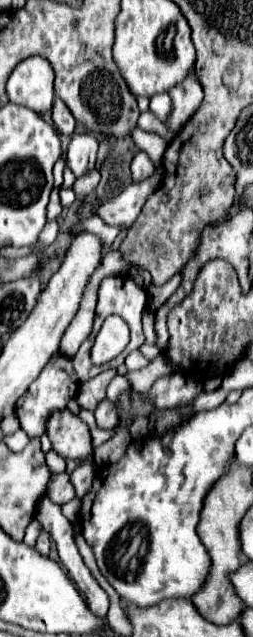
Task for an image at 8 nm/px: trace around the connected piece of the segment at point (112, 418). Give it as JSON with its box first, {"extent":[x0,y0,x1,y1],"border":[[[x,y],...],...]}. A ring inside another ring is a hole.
{"extent":[94,399,118,429],"border":[[[106,399],[98,405],[98,409],[94,411],[94,419],[96,419],[96,425],[100,429],[112,429],[116,423],[118,423],[118,415],[116,415],[116,407]]]}

